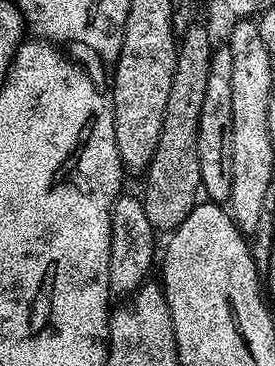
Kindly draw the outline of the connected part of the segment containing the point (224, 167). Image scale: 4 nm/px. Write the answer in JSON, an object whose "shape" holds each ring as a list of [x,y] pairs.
{"shape":[[[215,48],[211,55],[208,87],[199,123],[199,161],[201,192],[214,203],[226,203],[232,191],[232,51]]]}

